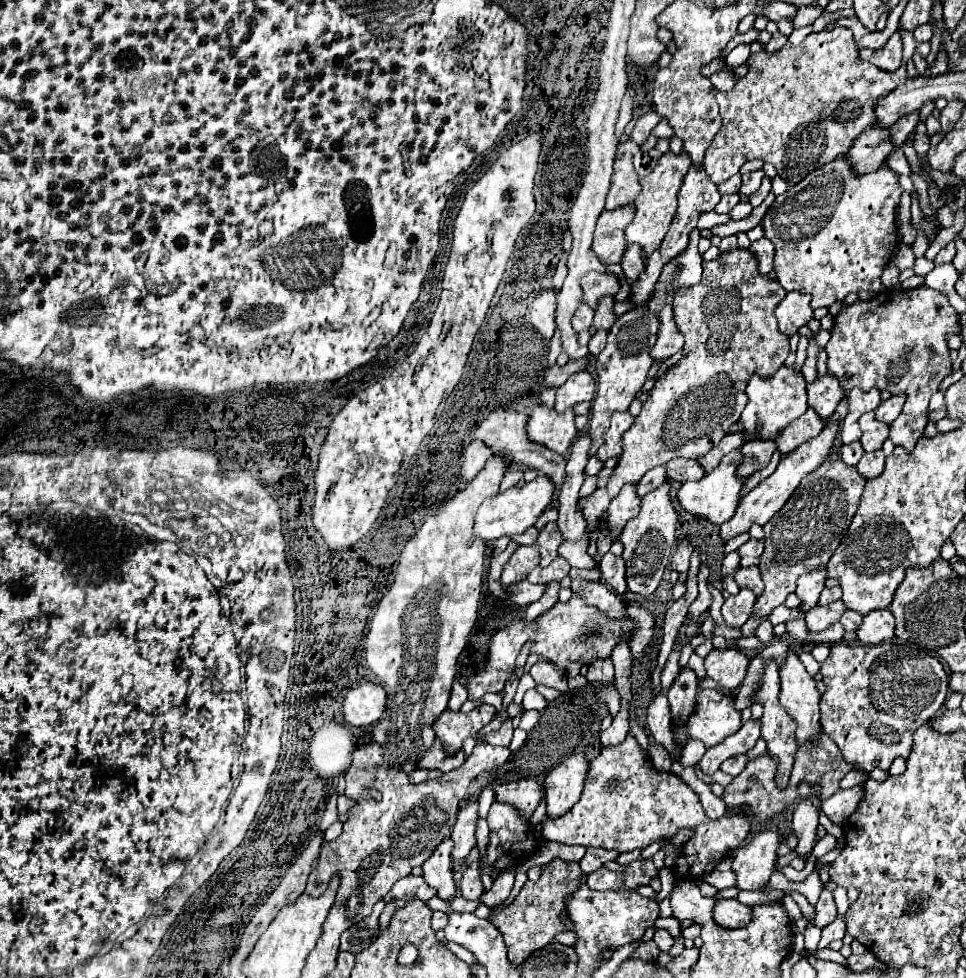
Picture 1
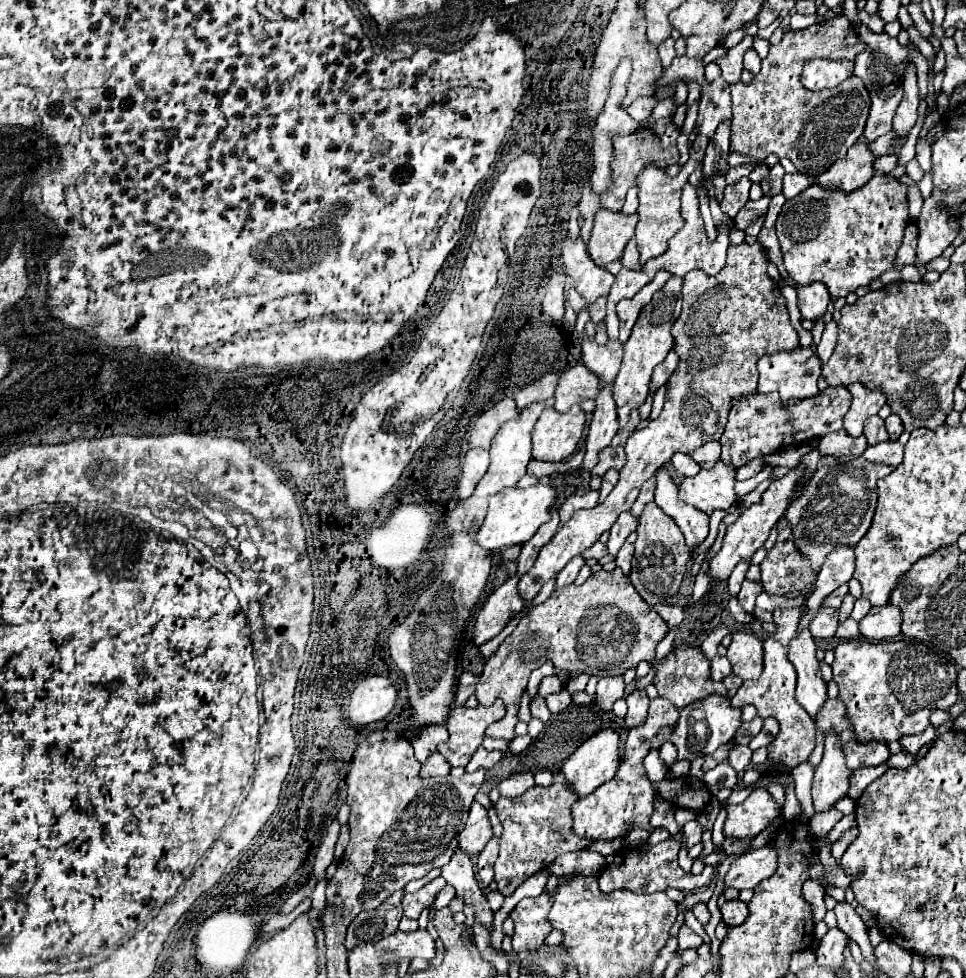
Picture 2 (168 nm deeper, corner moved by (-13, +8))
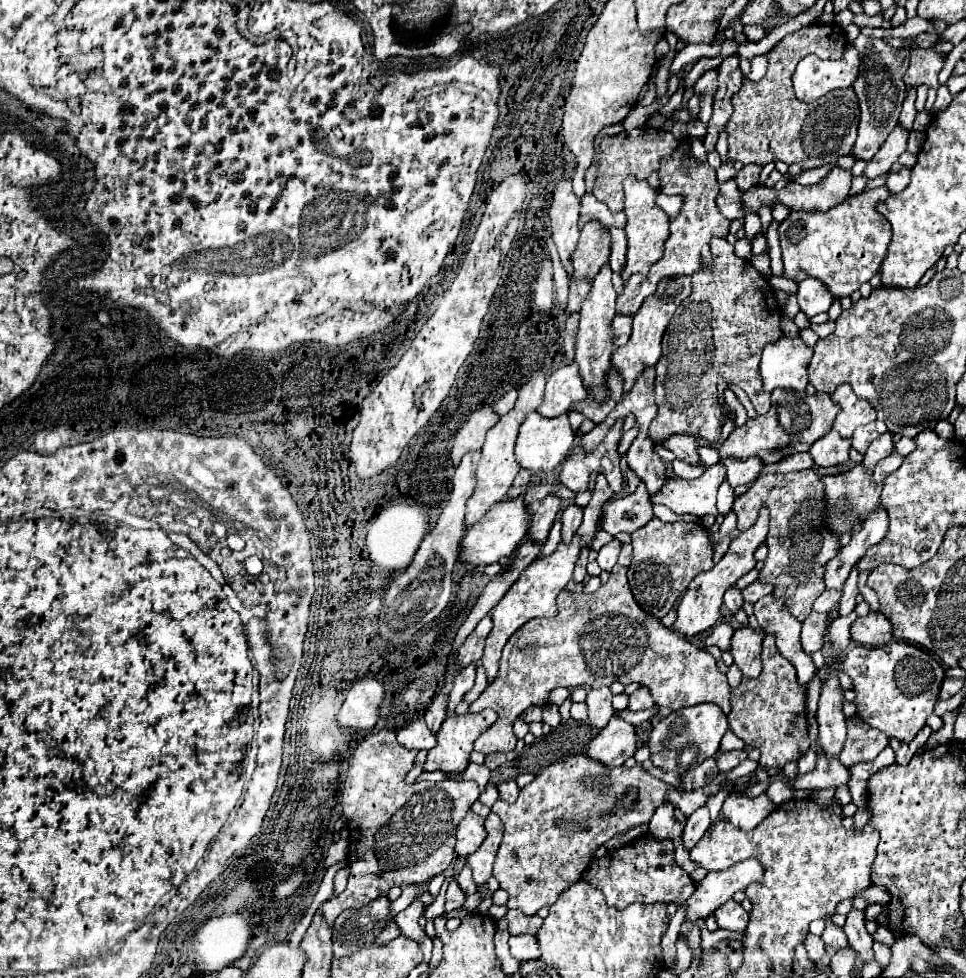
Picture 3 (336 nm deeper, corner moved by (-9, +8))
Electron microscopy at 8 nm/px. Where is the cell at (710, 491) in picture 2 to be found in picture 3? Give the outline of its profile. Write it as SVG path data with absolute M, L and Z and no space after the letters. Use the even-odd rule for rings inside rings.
M722 462L708 466L700 478L668 480L658 494L650 498L652 504L664 504L676 514L694 514L718 516L716 508L716 492L726 478L726 466Z

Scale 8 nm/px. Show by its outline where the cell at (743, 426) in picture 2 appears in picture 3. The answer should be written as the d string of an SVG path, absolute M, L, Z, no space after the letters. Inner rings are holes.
M774 390L772 406L764 416L748 418L744 426L738 426L730 432L724 444L718 448L720 458L738 458L748 460L750 456L762 458L764 464L784 460L790 454L806 452L818 438L832 430L832 424L840 412L840 406L826 392L816 392L814 396L806 396L804 392L794 390Z

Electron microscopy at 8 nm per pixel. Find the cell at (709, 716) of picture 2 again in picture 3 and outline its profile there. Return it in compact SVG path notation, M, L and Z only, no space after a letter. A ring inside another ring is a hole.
M696 704L688 708L680 708L664 714L662 720L656 722L648 748L652 752L652 762L664 770L672 770L676 774L686 774L692 766L698 766L704 758L714 756L718 752L720 740L728 730L728 718L716 704Z

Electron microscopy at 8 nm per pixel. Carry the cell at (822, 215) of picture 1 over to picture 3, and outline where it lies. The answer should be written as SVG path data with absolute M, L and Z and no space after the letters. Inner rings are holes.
M880 186L874 190L864 190L856 196L848 196L828 212L790 212L778 228L786 278L802 282L804 278L812 276L838 298L850 296L860 288L862 282L868 282L880 270L892 238L892 226L888 226L888 220L876 210L878 204L888 196L890 190Z

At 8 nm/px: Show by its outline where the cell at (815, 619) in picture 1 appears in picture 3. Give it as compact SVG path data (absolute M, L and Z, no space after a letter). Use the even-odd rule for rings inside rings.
M810 612L808 618L802 622L802 646L808 654L822 650L824 636L828 634L828 614Z

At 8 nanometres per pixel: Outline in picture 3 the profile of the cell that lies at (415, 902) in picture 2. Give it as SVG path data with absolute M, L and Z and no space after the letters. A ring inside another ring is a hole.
M414 900L406 910L402 910L400 914L396 914L396 924L400 926L402 934L416 940L418 944L424 942L428 936L426 932L418 926L418 918L424 914L424 904L420 904L420 900Z

